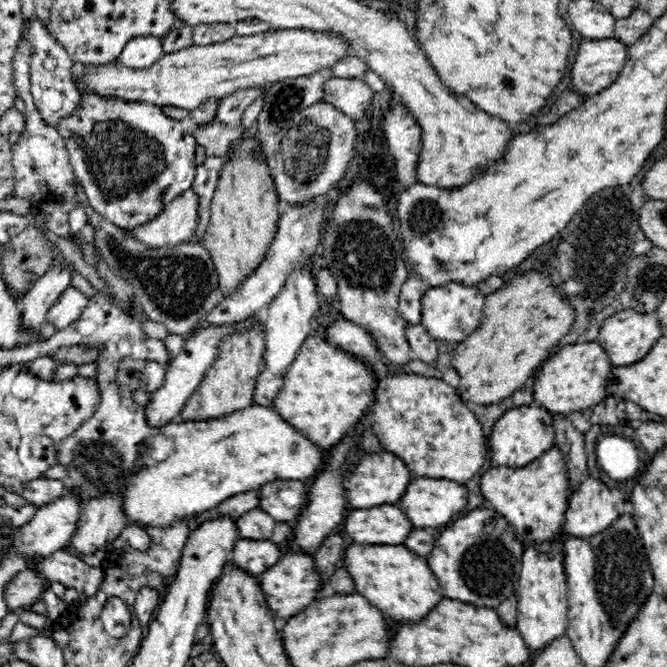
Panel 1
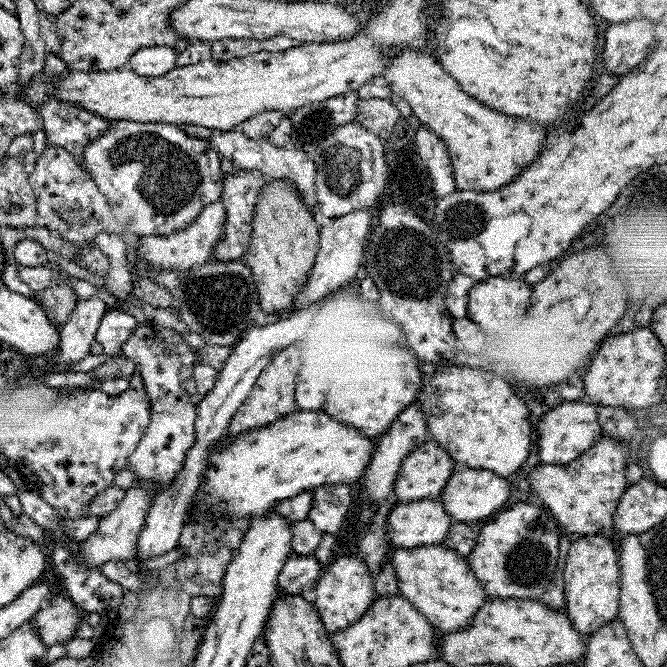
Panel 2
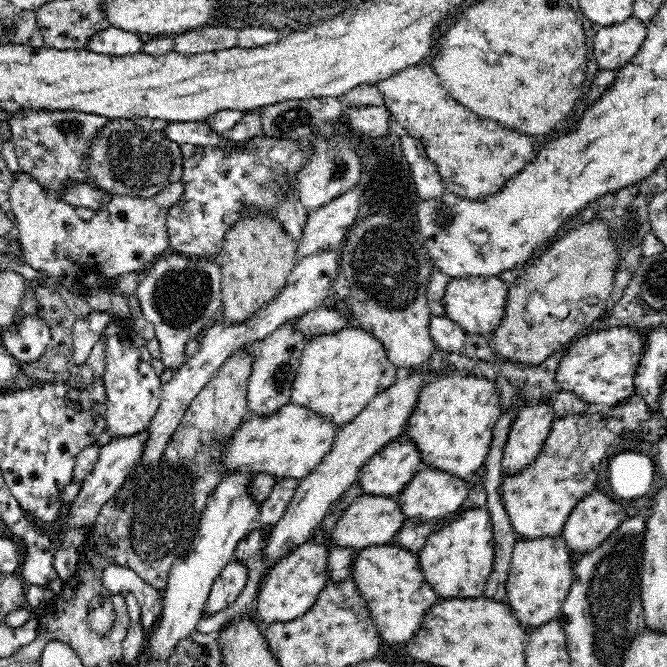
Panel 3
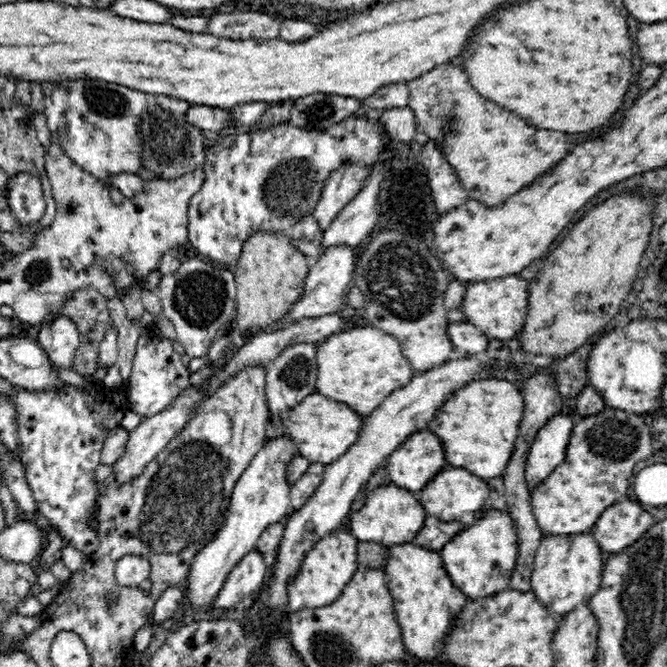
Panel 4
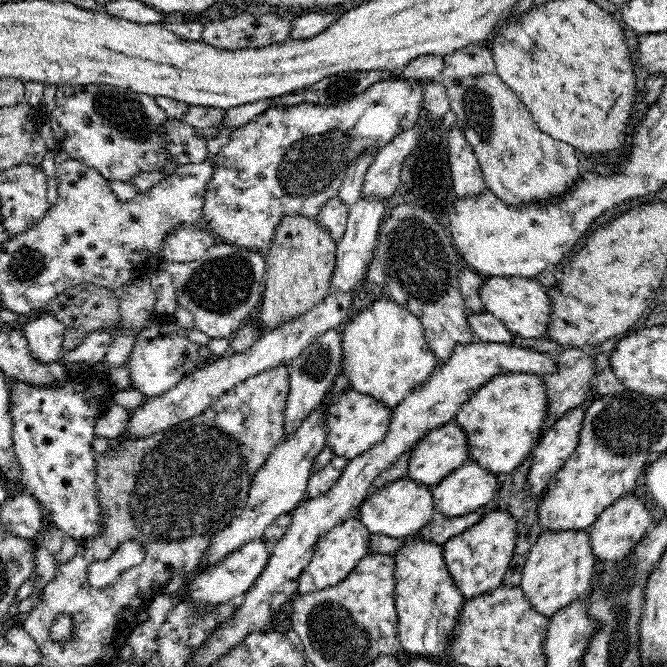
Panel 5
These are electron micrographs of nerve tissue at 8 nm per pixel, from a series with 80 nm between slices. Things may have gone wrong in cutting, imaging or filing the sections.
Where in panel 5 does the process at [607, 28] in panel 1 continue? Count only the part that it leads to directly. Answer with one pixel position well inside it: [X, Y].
[658, 7]

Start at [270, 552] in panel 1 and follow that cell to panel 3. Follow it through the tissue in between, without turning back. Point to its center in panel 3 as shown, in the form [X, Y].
[231, 582]

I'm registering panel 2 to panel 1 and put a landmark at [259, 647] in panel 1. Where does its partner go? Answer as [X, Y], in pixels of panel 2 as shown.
[313, 662]

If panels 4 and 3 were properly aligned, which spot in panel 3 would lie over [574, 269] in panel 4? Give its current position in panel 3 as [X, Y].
[556, 278]

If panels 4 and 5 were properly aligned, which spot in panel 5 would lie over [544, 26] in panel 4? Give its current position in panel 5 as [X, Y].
[550, 27]

